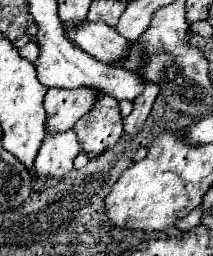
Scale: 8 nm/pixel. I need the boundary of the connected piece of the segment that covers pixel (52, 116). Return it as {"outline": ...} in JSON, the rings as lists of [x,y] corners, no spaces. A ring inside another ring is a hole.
{"outline":[[[48,89],[44,97],[44,109],[46,109],[46,133],[64,133],[72,129],[72,125],[80,119],[80,115],[88,113],[88,109],[96,103],[96,97],[100,93],[92,89]]]}

